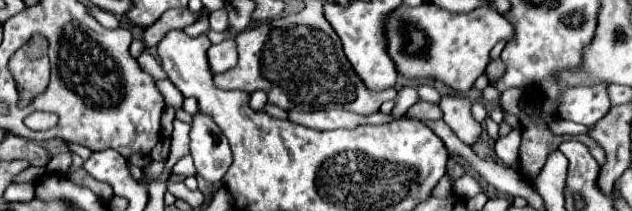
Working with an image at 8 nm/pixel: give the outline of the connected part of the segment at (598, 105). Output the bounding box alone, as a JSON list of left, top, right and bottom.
[556,83,612,127]

